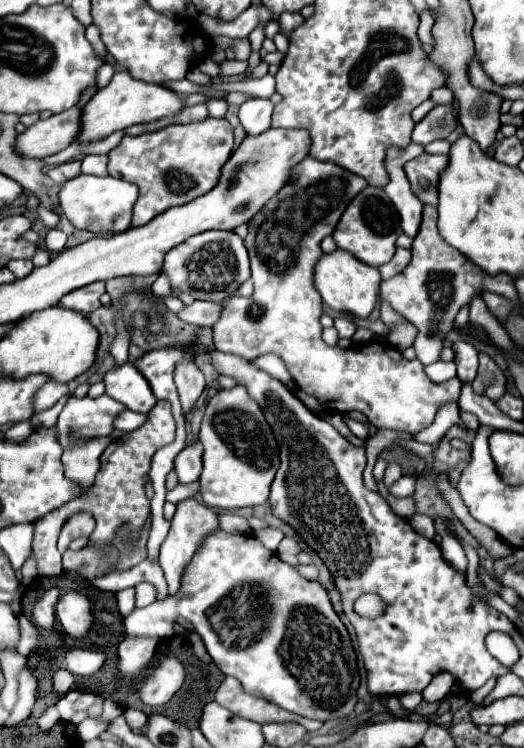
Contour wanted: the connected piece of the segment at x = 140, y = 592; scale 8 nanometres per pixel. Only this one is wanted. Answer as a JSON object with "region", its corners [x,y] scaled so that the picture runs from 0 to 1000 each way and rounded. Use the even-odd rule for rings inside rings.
{"region":[[[282,778],[260,781],[260,810],[282,810],[298,805],[298,786]]]}

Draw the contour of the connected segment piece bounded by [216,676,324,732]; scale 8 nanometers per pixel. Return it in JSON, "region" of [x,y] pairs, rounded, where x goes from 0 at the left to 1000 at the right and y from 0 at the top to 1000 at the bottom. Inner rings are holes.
{"region":[[[435,904],[427,906],[427,912],[420,914],[420,920],[412,925],[412,939],[424,941],[427,947],[435,947],[439,952],[466,957],[473,963],[489,963],[496,968],[508,968],[508,965],[573,965],[573,968],[580,968],[580,973],[588,979],[599,979],[618,968],[611,963],[565,957],[565,955],[557,955],[557,952],[550,952],[527,941],[515,941],[508,936],[481,930],[481,928],[469,928],[462,922],[462,917],[447,906],[435,906]]]}

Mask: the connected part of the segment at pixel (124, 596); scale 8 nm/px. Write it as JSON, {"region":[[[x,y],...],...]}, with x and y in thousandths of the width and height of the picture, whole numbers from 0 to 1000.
{"region":[[[256,786],[229,789],[225,794],[225,816],[233,824],[244,824],[256,816]]]}

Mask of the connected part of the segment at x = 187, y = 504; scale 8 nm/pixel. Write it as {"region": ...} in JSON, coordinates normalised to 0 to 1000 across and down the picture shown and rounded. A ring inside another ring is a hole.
{"region":[[[355,666],[355,668],[344,668],[336,674],[336,687],[328,693],[328,703],[324,703],[324,711],[305,733],[305,754],[313,759],[313,770],[321,775],[321,789],[324,794],[336,794],[340,786],[344,786],[344,773],[347,773],[347,765],[351,765],[351,757],[359,754],[359,749],[370,743],[374,733],[382,730],[382,722],[397,714],[397,711],[408,711],[416,709],[416,695],[412,695],[412,684],[401,682],[397,676],[389,676],[385,671],[378,671],[374,666]]]}

